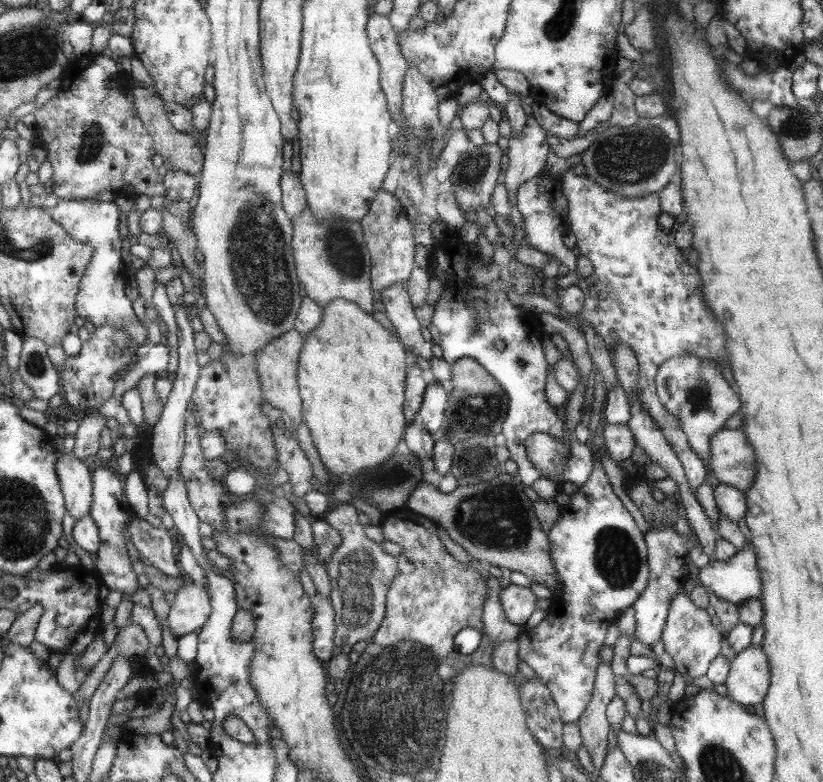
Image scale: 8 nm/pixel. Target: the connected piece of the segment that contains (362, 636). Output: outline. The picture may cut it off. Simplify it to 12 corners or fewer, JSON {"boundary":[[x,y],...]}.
{"boundary":[[352,504],[324,521],[341,534],[325,565],[335,645],[368,640],[387,616],[396,554],[372,542]]}

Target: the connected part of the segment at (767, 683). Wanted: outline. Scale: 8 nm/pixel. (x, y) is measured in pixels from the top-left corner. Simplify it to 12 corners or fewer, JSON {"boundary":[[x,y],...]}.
{"boundary":[[761,645],[736,654],[727,696],[760,704],[771,688],[771,666]]}

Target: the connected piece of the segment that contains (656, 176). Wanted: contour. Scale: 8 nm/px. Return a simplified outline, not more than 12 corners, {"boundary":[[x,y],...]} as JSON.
{"boundary":[[612,126],[585,175],[624,198],[666,188],[680,145],[658,126]]}

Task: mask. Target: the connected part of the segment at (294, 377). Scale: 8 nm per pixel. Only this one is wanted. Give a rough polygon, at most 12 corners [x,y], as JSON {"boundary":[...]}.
{"boundary":[[296,329],[256,354],[265,400],[299,425],[299,354]]}

